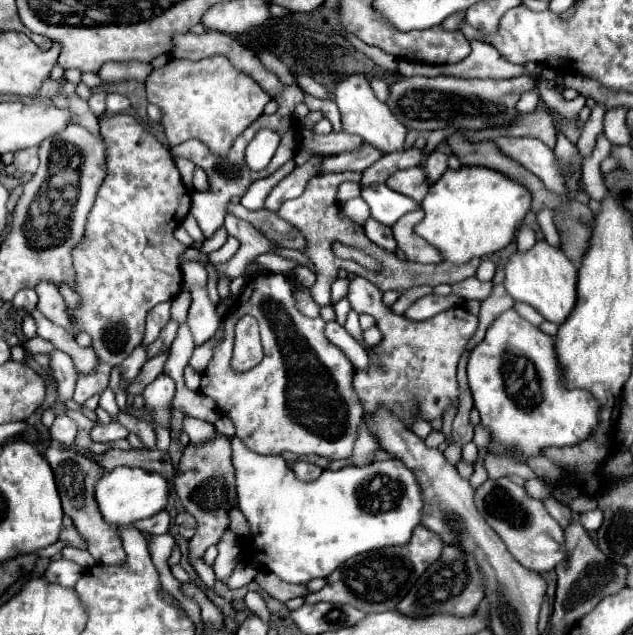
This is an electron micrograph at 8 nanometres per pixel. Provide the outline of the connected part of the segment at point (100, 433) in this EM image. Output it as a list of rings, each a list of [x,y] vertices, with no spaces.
[[[111,420],[109,424],[97,424],[91,430],[91,440],[95,442],[113,442],[117,438],[127,438],[127,428],[119,420]]]

